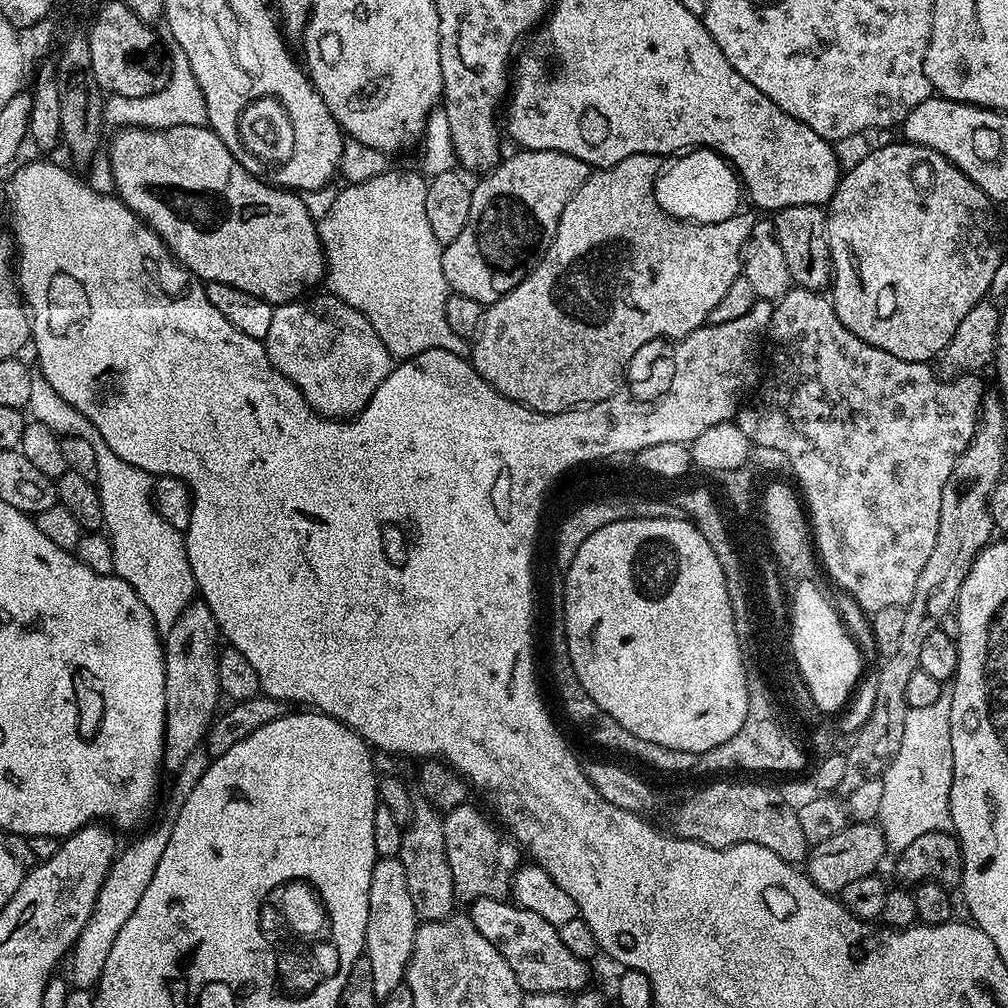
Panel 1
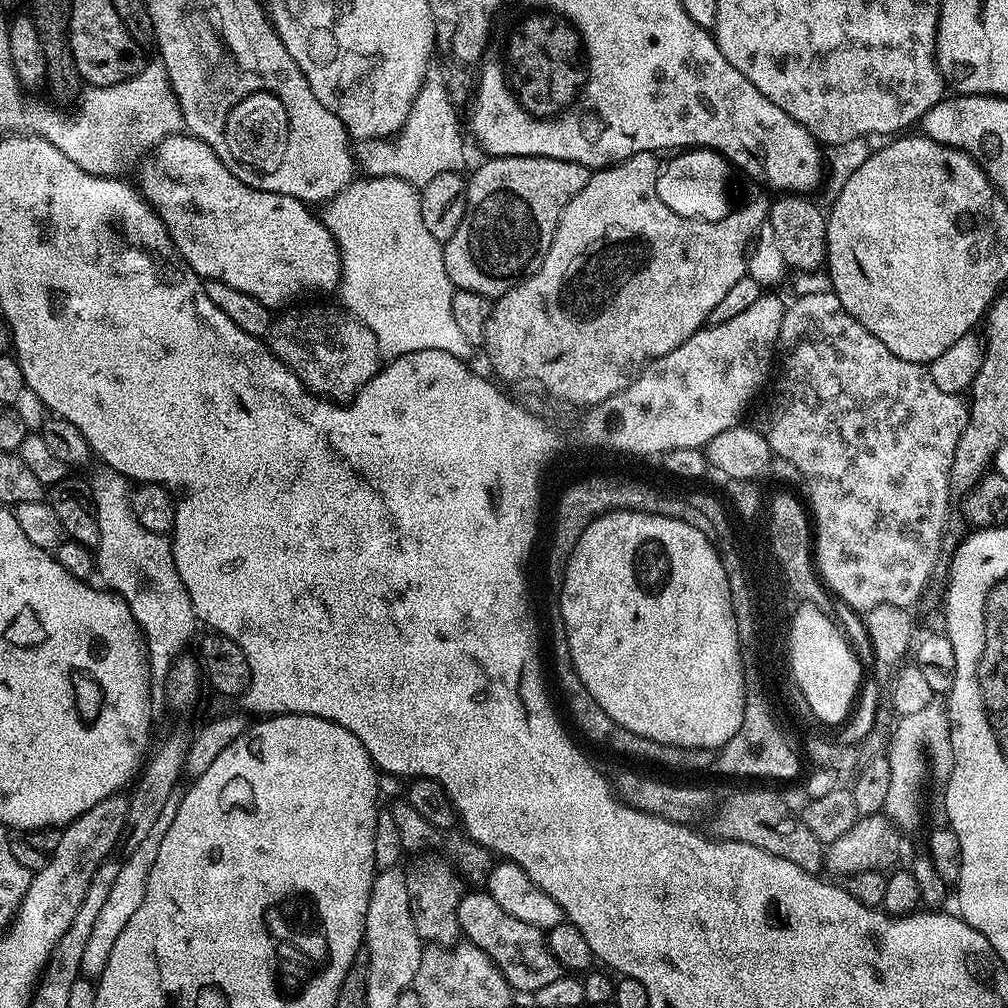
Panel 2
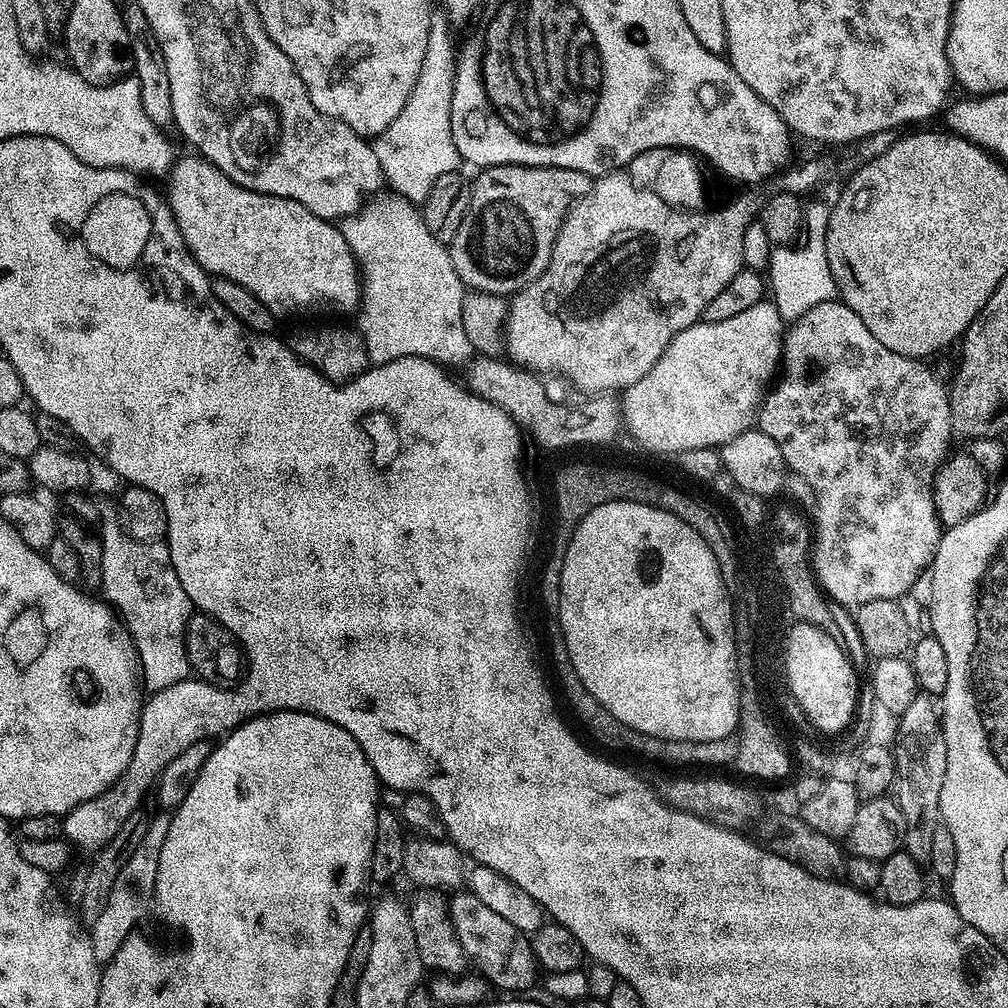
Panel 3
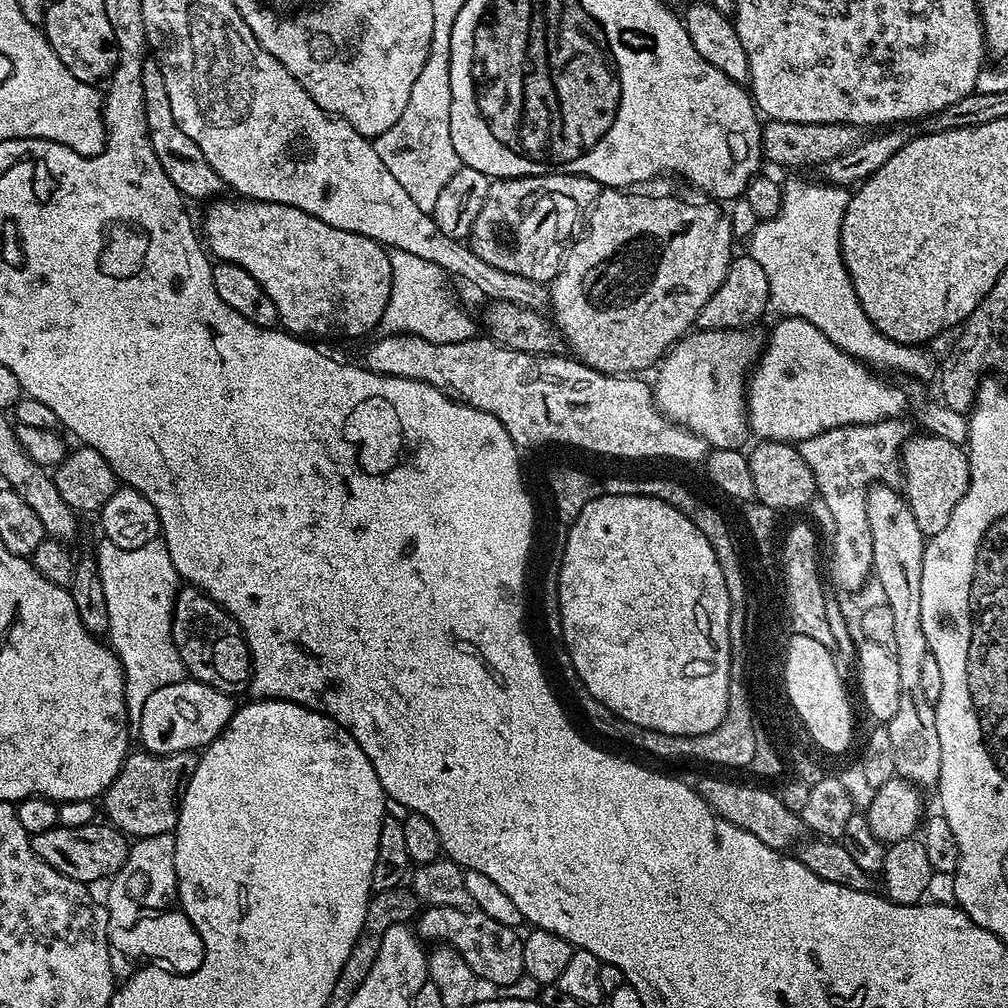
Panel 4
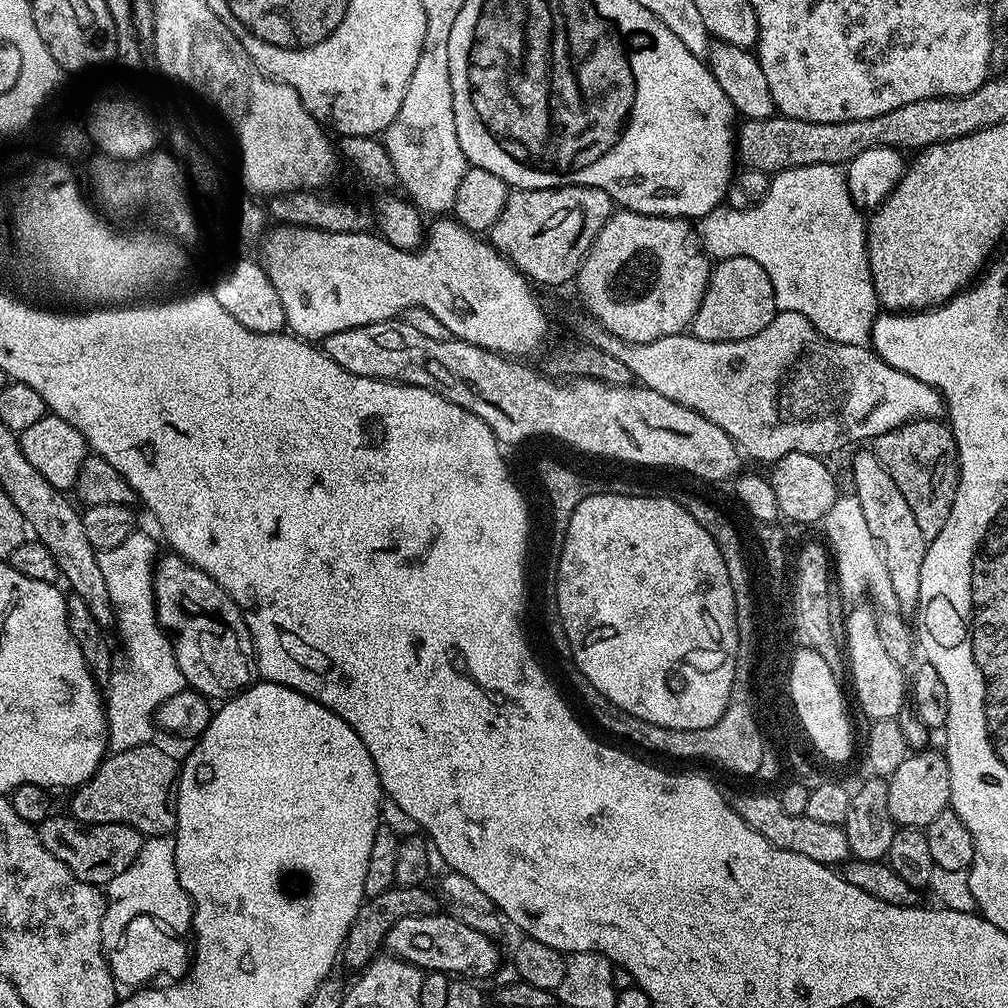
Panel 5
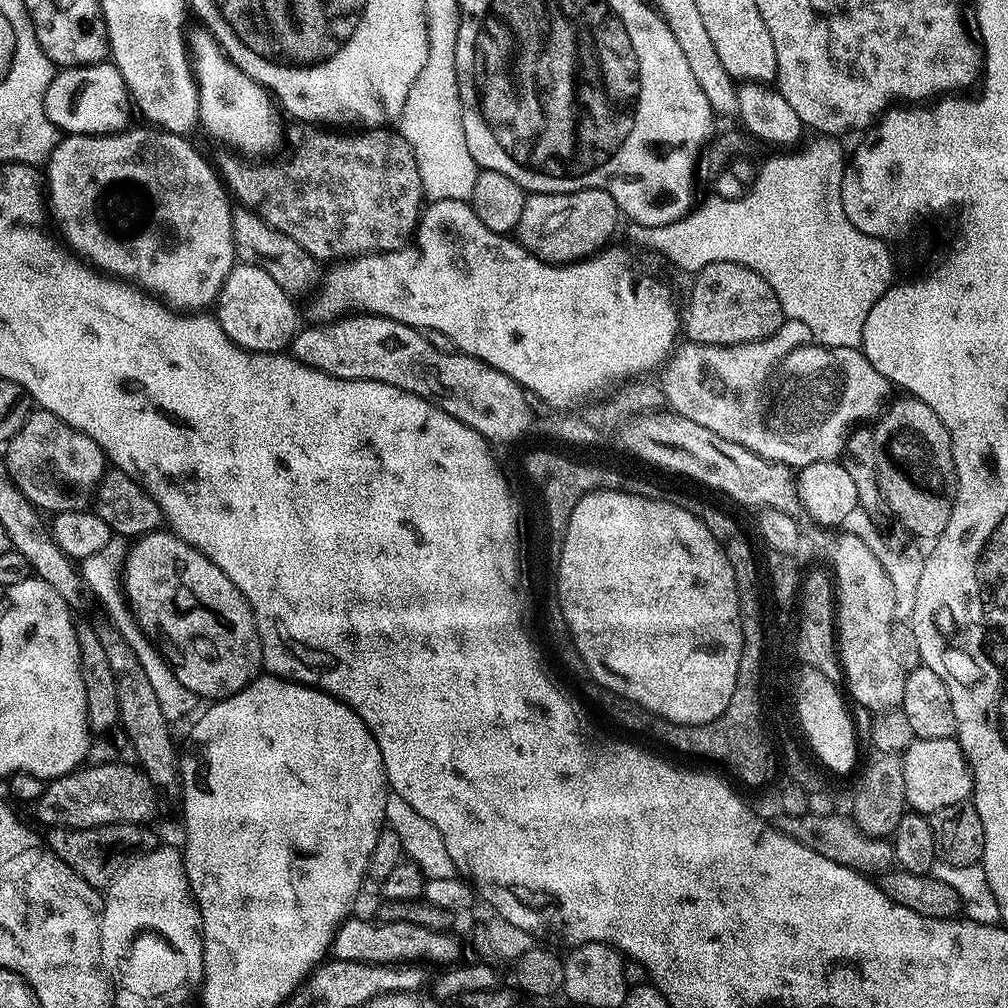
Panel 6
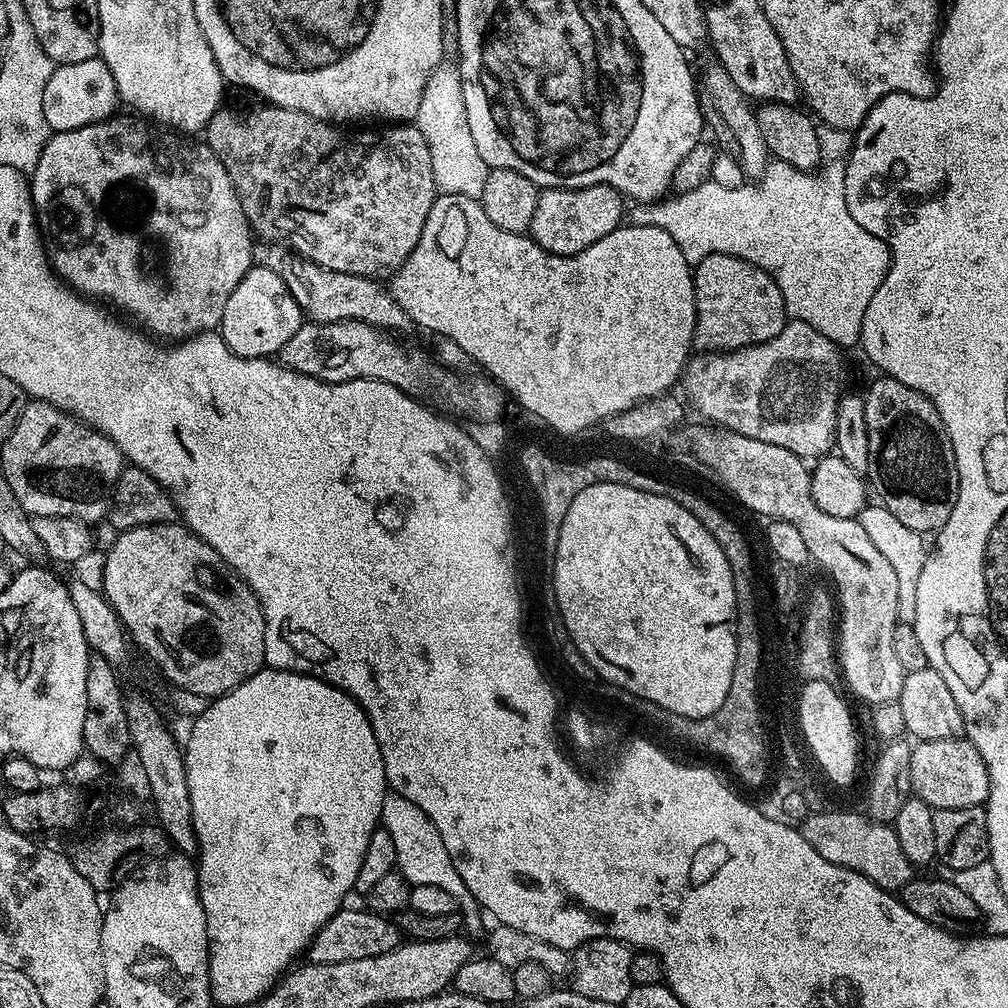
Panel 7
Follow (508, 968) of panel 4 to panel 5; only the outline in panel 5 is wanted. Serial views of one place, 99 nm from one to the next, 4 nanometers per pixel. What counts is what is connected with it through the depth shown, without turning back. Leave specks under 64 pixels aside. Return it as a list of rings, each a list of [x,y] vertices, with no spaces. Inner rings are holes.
[[[452,914],[444,915],[411,916],[394,922],[388,931],[387,951],[397,960],[410,962],[424,972],[446,972],[460,978],[494,975],[500,968],[500,948],[491,940],[493,937],[464,925]]]

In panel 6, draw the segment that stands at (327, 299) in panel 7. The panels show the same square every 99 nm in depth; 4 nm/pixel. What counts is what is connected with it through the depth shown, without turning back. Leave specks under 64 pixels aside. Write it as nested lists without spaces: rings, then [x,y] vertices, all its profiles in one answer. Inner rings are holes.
[[[243,206],[233,207],[231,211],[232,237],[237,261],[266,270],[266,274],[270,274],[270,278],[274,278],[274,282],[278,282],[278,286],[282,286],[282,290],[290,294],[304,291],[316,276],[316,257],[311,256],[302,246],[298,246],[294,238],[282,234],[282,230],[274,230],[274,226],[270,226],[258,213]]]

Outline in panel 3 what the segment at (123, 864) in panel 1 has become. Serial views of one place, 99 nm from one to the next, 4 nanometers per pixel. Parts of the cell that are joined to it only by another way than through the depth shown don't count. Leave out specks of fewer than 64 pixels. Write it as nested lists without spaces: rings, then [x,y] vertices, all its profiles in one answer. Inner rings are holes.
[[[167,815],[156,816],[150,820],[138,850],[134,850],[130,862],[126,862],[126,866],[122,866],[122,874],[118,874],[118,882],[110,890],[103,910],[100,911],[99,916],[95,917],[93,924],[96,925],[90,928],[90,935],[93,944],[96,945],[96,956],[102,962],[112,959],[120,948],[121,939],[127,937],[135,929],[132,927],[143,918],[144,911],[150,906],[153,907],[156,898],[156,871],[159,868],[162,844],[166,842],[168,821]]]

